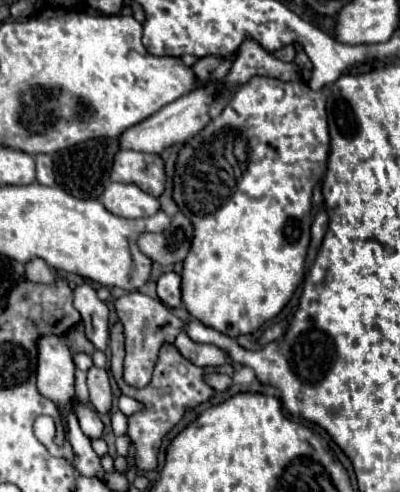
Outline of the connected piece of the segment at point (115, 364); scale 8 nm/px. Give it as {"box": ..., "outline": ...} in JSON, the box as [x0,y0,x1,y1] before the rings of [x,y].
{"box":[111,320,233,470],"outline":[[[117,320],[111,326],[111,372],[115,382],[119,384],[121,392],[125,396],[131,396],[139,402],[145,404],[143,414],[133,414],[129,416],[129,426],[127,426],[127,434],[135,444],[135,464],[141,470],[155,470],[157,468],[157,452],[161,446],[163,436],[181,420],[185,408],[193,408],[201,402],[207,402],[213,396],[213,390],[203,382],[203,374],[205,372],[225,372],[229,376],[233,376],[233,366],[225,364],[221,368],[199,368],[193,362],[189,362],[187,358],[183,358],[179,354],[179,350],[173,344],[163,344],[159,350],[159,360],[155,364],[153,370],[153,380],[149,386],[145,386],[143,390],[135,390],[131,386],[127,386],[123,382],[123,358],[125,358],[125,334],[123,334],[123,324]]]}

